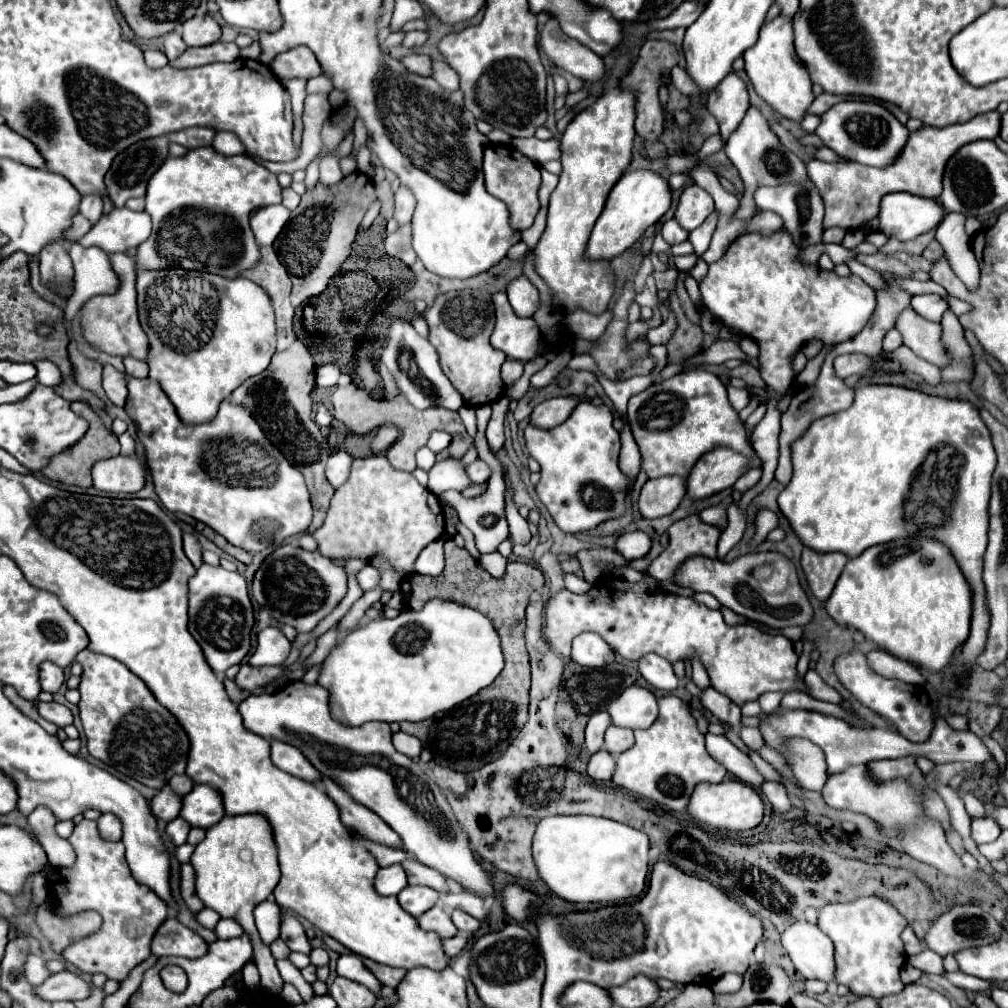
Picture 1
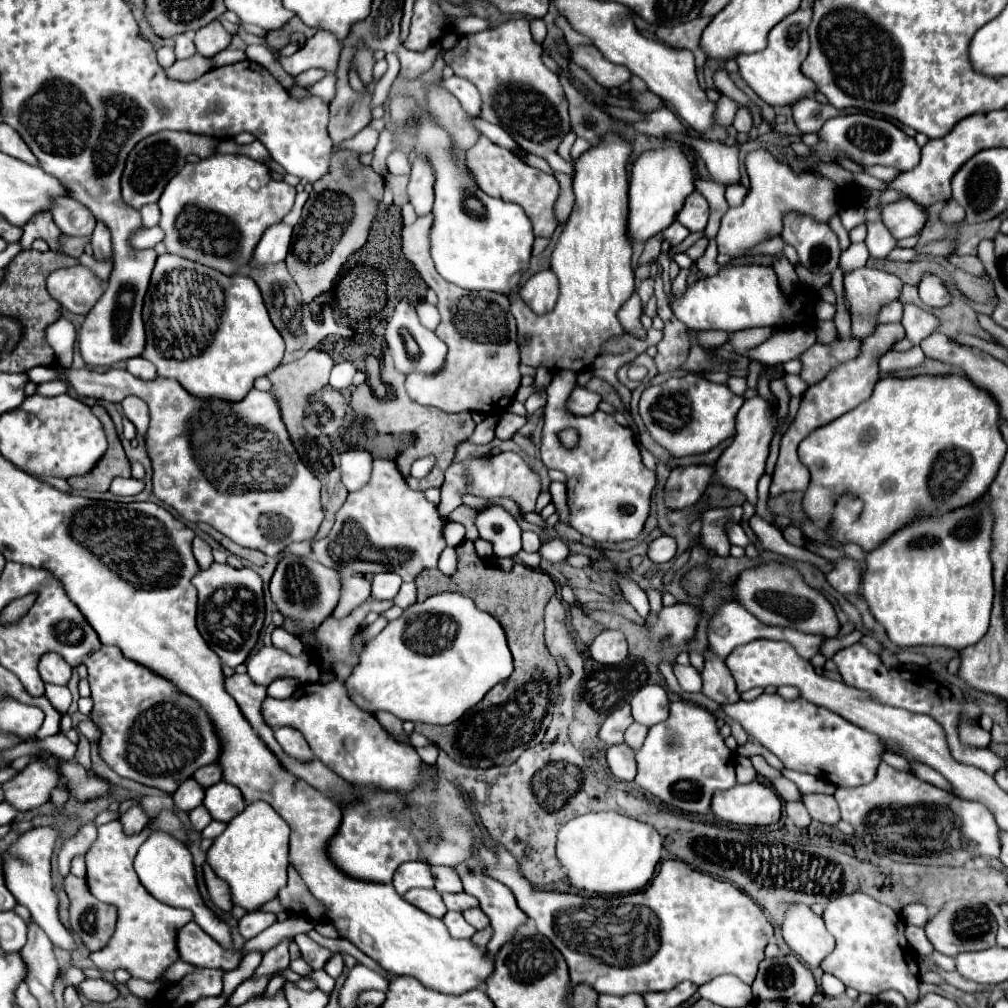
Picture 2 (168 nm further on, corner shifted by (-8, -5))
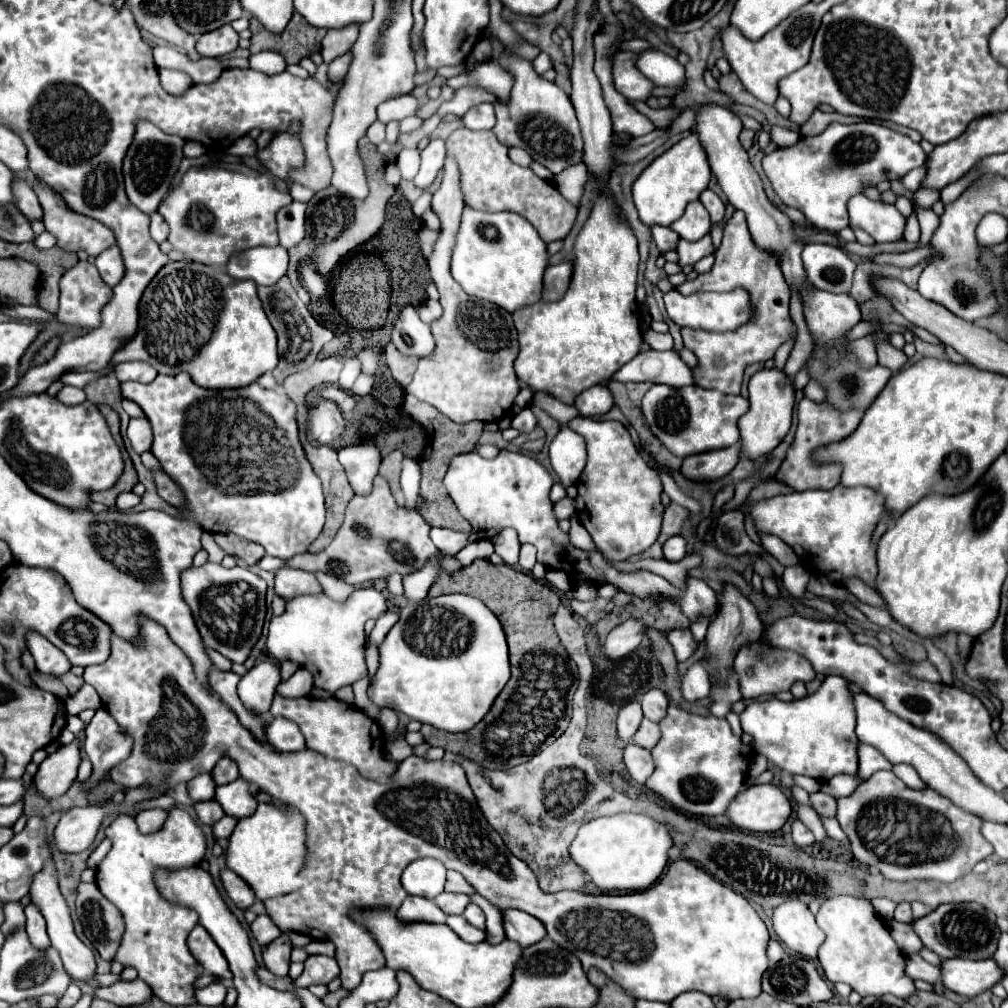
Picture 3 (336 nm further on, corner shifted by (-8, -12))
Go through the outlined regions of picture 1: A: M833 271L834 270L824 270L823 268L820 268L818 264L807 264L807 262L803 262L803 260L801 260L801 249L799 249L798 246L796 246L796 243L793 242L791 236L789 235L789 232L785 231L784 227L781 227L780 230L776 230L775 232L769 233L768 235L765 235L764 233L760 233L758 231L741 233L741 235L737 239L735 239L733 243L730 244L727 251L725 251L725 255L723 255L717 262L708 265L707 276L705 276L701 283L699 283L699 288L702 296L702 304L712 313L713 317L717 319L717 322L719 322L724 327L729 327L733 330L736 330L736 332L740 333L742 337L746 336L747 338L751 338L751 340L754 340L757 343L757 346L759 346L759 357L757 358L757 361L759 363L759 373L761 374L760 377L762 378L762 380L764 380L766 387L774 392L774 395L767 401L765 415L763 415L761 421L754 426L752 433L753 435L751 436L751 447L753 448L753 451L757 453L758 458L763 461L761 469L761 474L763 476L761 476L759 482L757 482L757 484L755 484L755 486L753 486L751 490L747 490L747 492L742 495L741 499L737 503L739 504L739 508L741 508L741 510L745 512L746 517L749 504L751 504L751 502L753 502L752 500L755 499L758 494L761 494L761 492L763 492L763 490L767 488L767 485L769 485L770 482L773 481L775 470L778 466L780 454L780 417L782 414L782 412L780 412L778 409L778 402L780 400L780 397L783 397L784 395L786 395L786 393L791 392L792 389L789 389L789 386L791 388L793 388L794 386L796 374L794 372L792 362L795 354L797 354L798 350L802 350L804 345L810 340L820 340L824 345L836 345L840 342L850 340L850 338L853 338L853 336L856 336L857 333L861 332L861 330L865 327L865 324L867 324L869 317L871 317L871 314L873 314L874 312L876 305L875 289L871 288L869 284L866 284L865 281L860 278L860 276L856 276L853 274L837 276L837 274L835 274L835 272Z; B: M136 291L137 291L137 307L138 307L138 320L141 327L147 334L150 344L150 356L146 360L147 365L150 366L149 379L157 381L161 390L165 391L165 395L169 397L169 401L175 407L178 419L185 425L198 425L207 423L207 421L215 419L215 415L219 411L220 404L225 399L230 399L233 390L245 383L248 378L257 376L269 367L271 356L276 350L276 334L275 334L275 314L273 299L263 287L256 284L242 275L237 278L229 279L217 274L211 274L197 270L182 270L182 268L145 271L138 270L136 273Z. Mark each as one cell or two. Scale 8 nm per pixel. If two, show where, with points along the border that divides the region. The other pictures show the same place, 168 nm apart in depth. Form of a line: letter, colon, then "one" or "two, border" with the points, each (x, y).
A: one
B: one

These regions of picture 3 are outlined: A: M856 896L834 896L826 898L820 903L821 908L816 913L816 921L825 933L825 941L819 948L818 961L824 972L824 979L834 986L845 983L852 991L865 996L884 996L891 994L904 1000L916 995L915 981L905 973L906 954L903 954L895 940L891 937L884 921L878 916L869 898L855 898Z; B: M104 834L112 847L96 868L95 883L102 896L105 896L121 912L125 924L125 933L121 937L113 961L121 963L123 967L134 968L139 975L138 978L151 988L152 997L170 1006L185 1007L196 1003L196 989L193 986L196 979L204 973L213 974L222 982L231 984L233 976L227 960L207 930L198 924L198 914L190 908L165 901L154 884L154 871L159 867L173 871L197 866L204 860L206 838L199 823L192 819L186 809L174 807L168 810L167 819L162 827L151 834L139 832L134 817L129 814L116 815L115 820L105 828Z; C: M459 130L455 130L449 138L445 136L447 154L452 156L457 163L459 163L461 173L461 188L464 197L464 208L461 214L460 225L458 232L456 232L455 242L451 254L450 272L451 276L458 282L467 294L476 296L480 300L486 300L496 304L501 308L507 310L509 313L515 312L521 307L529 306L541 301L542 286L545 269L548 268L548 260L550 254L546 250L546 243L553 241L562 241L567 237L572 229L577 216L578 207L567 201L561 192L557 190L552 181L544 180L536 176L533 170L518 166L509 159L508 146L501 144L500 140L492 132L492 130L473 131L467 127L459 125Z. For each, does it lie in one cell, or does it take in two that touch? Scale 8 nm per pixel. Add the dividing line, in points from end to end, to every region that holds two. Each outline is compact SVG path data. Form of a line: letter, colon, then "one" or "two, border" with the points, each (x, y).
A: one
B: two, border (197, 923), (188, 933), (185, 943), (204, 972)
C: two, border (464, 205), (485, 211), (514, 211), (530, 223), (545, 243)

